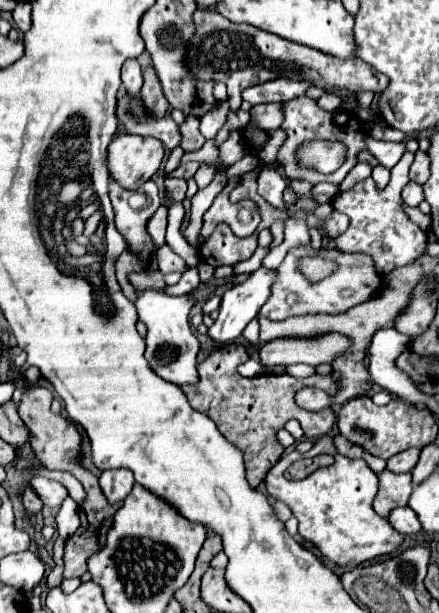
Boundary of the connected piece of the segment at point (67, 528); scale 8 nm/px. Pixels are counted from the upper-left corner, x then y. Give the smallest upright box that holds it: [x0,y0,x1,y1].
[55,495,81,540]

